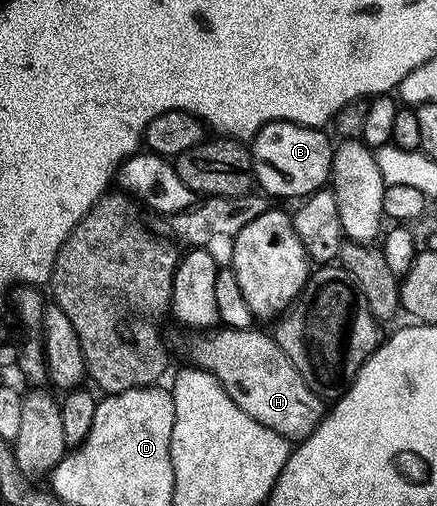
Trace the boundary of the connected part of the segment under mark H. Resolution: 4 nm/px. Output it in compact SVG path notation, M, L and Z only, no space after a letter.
M218 326L212 330L202 331L198 335L201 337L189 348L189 356L193 359L190 361L203 371L210 372L217 379L217 383L223 386L223 390L227 390L227 394L235 402L235 406L239 406L239 410L243 410L243 414L251 414L251 418L255 418L255 422L275 430L275 434L279 434L285 440L303 441L321 425L321 417L327 411L326 405L321 405L321 400L317 397L320 395L312 384L308 384L302 378L299 370L295 370L291 358L287 358L287 354L283 354L276 339L270 333L268 336L267 333L260 332L259 328L257 326L251 328Z

